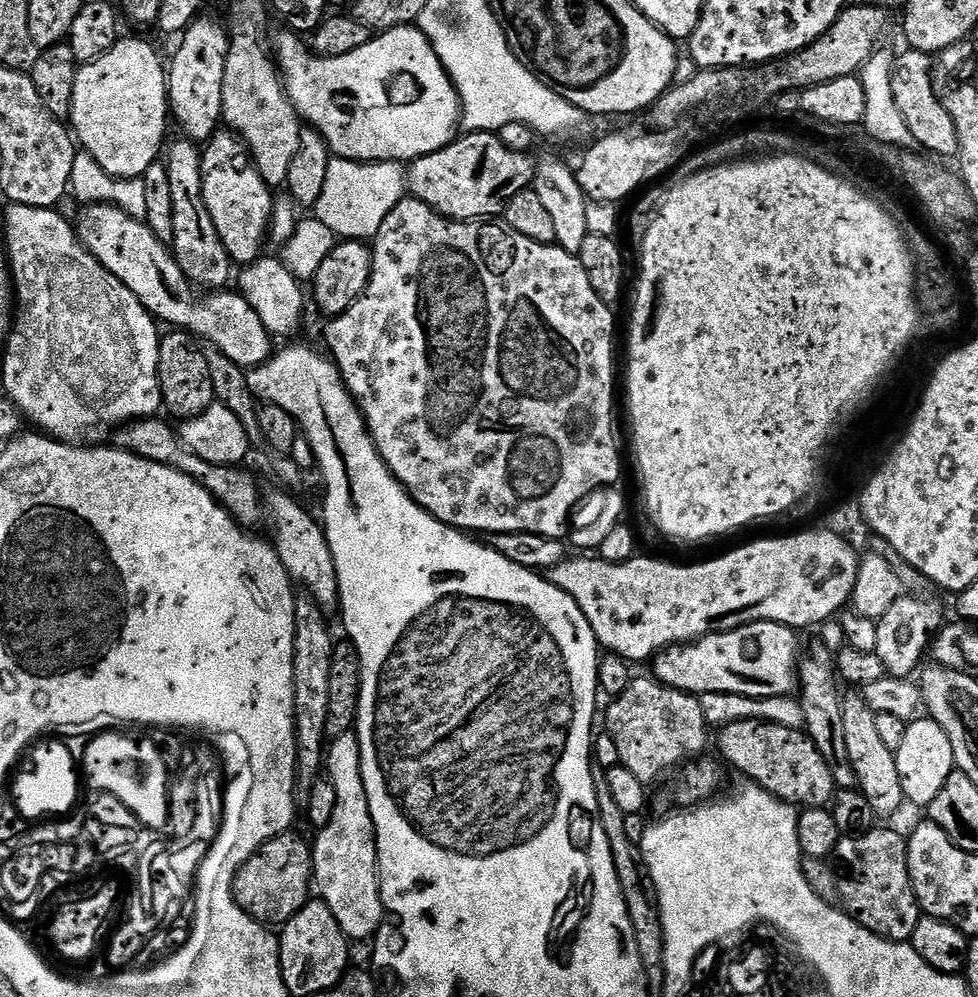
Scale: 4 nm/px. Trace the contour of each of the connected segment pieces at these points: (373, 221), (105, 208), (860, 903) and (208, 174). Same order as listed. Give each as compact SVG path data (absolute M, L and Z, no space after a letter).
M334 156L326 170L322 195L314 209L315 219L339 239L373 239L390 210L405 199L407 175L397 161L361 162Z
M90 204L79 209L74 227L90 255L122 281L157 321L165 320L168 326L195 334L245 370L264 364L273 355L273 337L262 326L251 299L239 291L212 290L196 300L197 289L182 274L171 247L159 240L145 221L136 220L112 204Z
M877 826L861 836L841 835L834 853L840 895L849 916L883 940L911 941L922 915L908 869L908 842L902 835Z
M217 131L203 145L200 165L204 175L206 208L210 210L210 218L214 218L218 236L222 238L233 265L247 266L261 259L264 240L266 244L270 236L274 192L262 178L248 145L231 131Z

